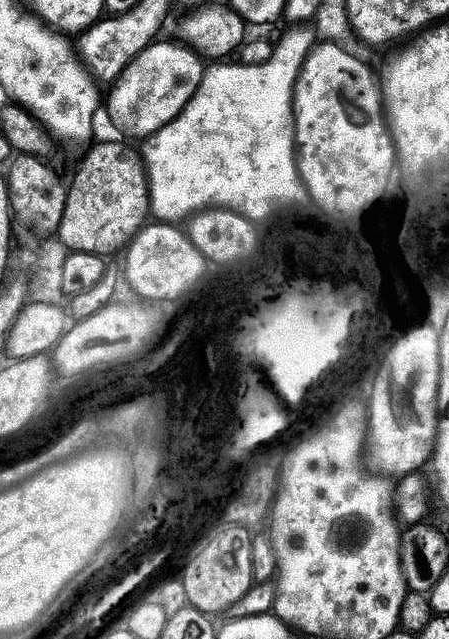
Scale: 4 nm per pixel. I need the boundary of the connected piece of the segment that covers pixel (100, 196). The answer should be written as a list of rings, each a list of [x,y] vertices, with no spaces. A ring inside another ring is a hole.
[[[121,142],[99,143],[82,160],[68,187],[67,212],[63,212],[59,242],[74,254],[110,256],[116,250],[124,251],[150,217],[147,167],[138,151],[136,154]]]

